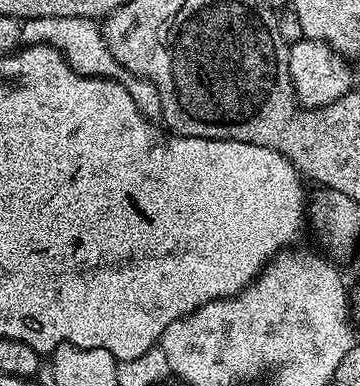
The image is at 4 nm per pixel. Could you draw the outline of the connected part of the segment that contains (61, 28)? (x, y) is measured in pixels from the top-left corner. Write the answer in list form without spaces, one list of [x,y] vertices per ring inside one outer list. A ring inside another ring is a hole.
[[[33,18],[22,21],[22,25],[23,40],[27,44],[49,44],[59,49],[63,57],[70,62],[72,70],[80,76],[103,76],[107,80],[118,80],[120,84],[126,84],[133,102],[137,102],[144,116],[155,118],[160,115],[159,91],[148,80],[123,70],[104,42],[100,25],[96,21],[85,18]]]

